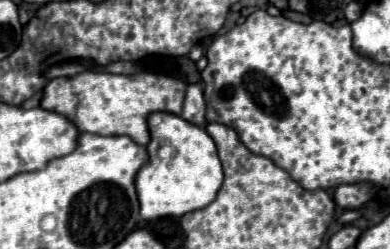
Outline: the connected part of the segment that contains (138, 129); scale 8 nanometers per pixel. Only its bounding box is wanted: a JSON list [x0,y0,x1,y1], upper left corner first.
[43,71,187,145]

